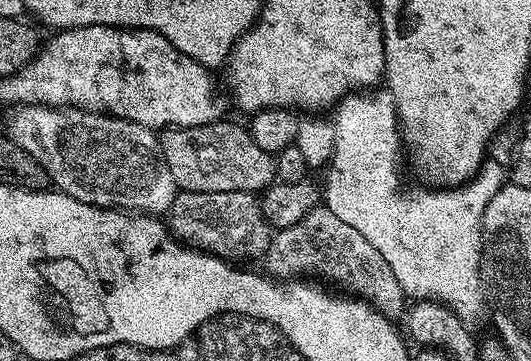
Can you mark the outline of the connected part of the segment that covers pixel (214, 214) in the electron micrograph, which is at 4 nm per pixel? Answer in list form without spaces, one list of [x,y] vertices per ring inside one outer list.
[[[179,191],[172,199],[168,228],[186,248],[199,249],[202,253],[211,253],[231,263],[250,263],[246,261],[265,258],[272,236],[270,224],[262,214],[261,200],[255,194],[244,191]]]

